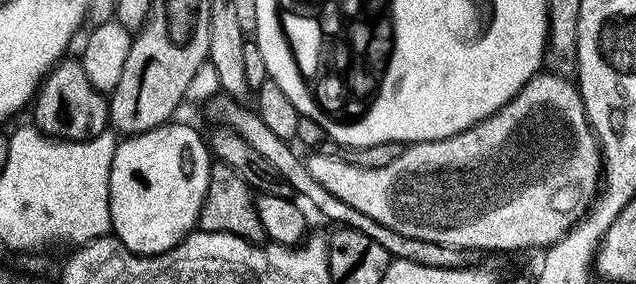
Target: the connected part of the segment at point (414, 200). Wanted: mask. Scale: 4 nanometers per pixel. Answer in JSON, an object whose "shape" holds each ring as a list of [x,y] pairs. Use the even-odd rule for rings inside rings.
{"shape":[[[538,74],[532,76],[527,83],[511,98],[498,112],[491,114],[486,120],[479,121],[475,126],[463,130],[454,136],[448,136],[442,140],[422,140],[413,142],[406,147],[403,154],[396,158],[395,162],[388,163],[382,169],[365,169],[359,165],[348,164],[338,157],[328,157],[317,152],[313,157],[305,160],[307,170],[311,172],[315,182],[323,186],[339,202],[347,202],[347,206],[353,206],[375,222],[390,227],[398,234],[406,235],[407,238],[421,239],[423,242],[438,243],[441,247],[477,248],[482,254],[488,252],[517,252],[520,248],[538,248],[544,250],[550,244],[559,242],[564,235],[585,216],[598,197],[599,185],[603,180],[602,148],[597,141],[597,136],[589,124],[588,114],[585,113],[583,98],[578,85],[571,79],[561,74]]]}

